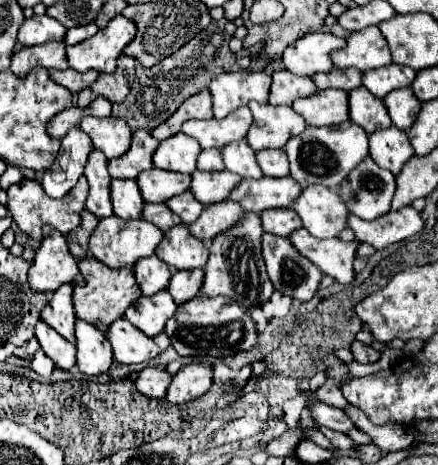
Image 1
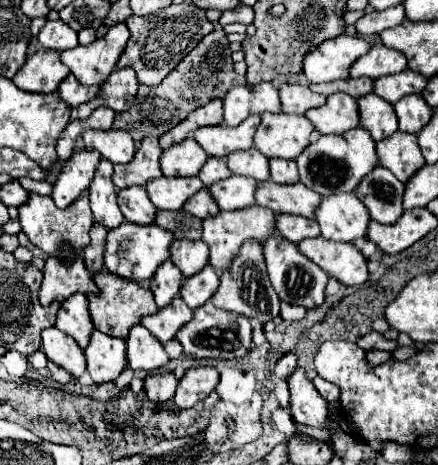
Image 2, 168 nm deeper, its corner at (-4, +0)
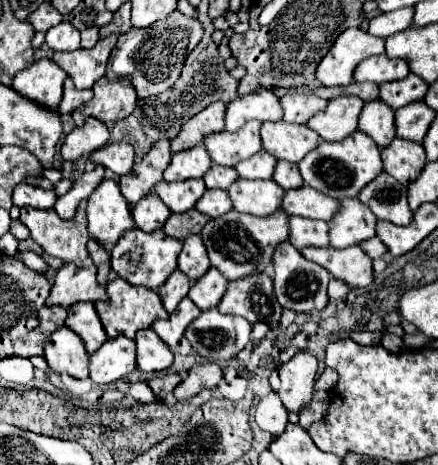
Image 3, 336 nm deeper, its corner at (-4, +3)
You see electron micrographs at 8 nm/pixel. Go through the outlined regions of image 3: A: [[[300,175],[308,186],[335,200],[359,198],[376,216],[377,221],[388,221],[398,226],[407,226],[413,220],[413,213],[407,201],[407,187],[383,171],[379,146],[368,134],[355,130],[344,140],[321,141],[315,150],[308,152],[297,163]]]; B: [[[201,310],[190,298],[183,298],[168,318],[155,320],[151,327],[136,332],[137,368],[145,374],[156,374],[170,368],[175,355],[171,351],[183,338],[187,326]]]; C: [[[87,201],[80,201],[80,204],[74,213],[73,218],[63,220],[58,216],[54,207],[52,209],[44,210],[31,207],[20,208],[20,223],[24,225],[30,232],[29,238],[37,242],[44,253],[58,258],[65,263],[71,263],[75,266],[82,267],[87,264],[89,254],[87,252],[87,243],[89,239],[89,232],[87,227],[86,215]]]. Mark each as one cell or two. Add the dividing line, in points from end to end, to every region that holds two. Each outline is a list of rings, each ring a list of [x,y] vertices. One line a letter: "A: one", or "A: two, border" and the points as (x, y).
A: two, border (382, 171), (357, 194), (357, 197)
B: two, border (151, 326), (151, 329), (170, 349)
C: one

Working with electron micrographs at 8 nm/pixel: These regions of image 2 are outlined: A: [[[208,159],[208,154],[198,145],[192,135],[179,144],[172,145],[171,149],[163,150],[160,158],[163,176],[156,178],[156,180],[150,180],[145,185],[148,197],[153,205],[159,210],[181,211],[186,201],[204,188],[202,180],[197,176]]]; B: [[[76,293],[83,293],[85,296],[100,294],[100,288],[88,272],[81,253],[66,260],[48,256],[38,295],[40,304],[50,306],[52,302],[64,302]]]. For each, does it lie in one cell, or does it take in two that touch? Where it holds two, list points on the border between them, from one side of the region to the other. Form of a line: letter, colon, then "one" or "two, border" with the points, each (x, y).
A: two, border (162, 176), (179, 176), (196, 176)
B: one

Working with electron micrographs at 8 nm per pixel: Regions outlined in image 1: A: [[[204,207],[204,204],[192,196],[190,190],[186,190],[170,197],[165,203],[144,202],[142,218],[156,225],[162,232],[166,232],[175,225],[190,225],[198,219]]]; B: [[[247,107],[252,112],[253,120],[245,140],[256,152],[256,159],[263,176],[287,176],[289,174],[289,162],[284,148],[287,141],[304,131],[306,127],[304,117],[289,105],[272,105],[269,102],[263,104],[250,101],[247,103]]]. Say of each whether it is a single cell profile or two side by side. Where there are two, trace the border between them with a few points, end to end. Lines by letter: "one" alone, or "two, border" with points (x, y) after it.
A: two, border (164, 204), (174, 213), (182, 223)
B: two, border (283, 149), (281, 147), (271, 147), (262, 148), (256, 152)

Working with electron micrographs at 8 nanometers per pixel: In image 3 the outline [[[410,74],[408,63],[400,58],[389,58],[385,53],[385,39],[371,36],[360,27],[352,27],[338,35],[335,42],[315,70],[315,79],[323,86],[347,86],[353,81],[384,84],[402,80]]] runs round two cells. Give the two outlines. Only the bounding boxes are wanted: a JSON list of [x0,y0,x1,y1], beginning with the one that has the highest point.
[[315,27,385,86],[353,54,410,84]]

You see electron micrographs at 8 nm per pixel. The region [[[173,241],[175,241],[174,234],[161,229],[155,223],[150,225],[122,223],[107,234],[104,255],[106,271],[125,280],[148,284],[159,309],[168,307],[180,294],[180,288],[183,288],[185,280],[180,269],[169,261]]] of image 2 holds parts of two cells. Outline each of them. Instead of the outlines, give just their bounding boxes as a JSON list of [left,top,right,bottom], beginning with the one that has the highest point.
[[104,223,175,284],[147,260,184,309]]

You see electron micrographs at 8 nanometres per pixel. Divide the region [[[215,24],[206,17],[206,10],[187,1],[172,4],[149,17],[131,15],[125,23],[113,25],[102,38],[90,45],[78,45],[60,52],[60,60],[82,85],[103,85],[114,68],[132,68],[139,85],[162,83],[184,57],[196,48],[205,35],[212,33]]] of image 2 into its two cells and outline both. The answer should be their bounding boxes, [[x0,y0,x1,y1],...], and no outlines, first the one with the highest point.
[[116,1,215,86],[60,23,129,85]]

